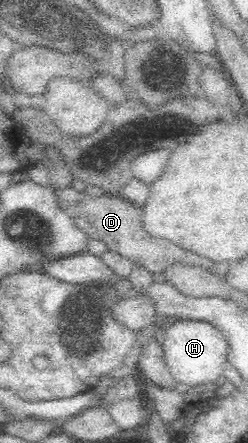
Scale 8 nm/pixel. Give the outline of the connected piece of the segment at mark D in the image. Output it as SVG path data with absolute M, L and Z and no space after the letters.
M56 190L55 192L58 196L59 206L82 231L86 232L86 235L99 240L103 248L113 249L124 257L130 257L132 261L148 263L144 267L148 267L150 273L156 273L156 271L160 273L164 269L181 265L180 261L184 259L182 255L186 255L186 253L182 253L182 249L178 249L174 243L168 241L168 257L164 257L164 251L162 251L164 243L158 243L142 227L142 213L144 211L134 207L134 204L124 200L118 193L94 197L78 190Z

